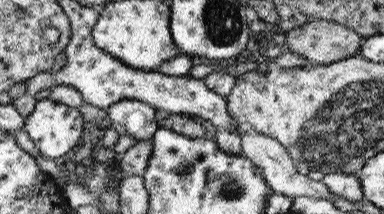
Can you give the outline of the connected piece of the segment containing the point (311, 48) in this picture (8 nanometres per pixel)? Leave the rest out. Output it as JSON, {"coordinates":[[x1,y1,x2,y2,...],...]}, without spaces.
{"coordinates":[[334,21,304,24,285,35,286,51,323,65,357,55,363,43,354,30]]}

